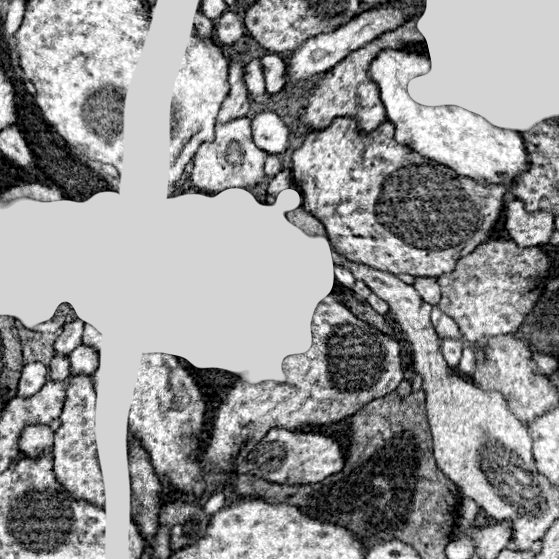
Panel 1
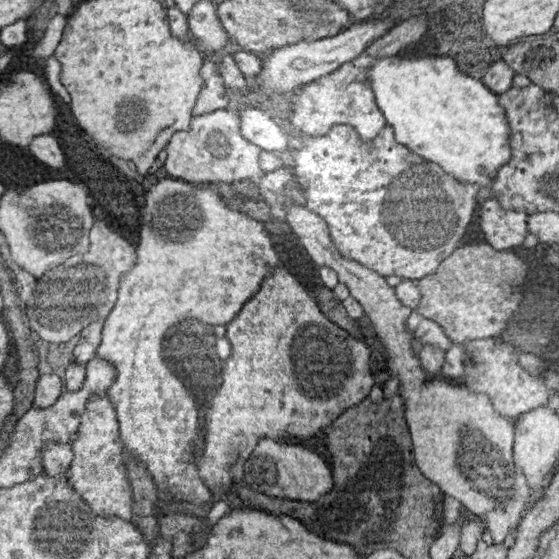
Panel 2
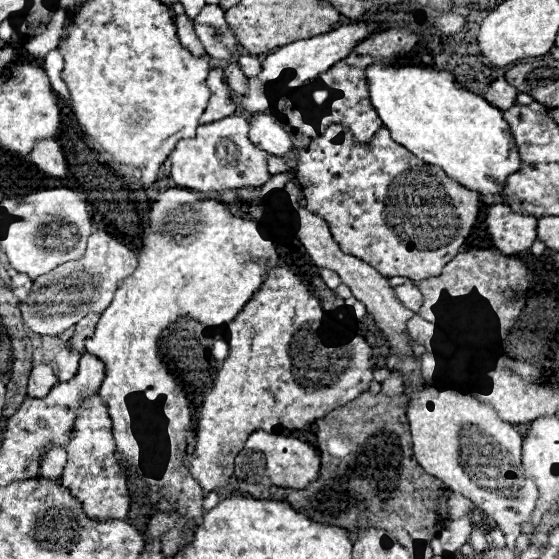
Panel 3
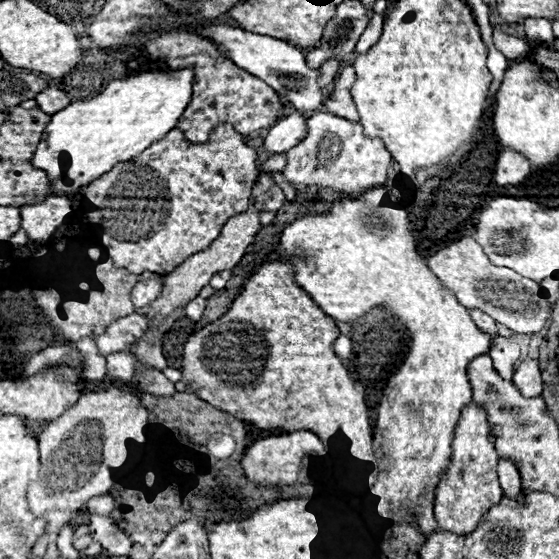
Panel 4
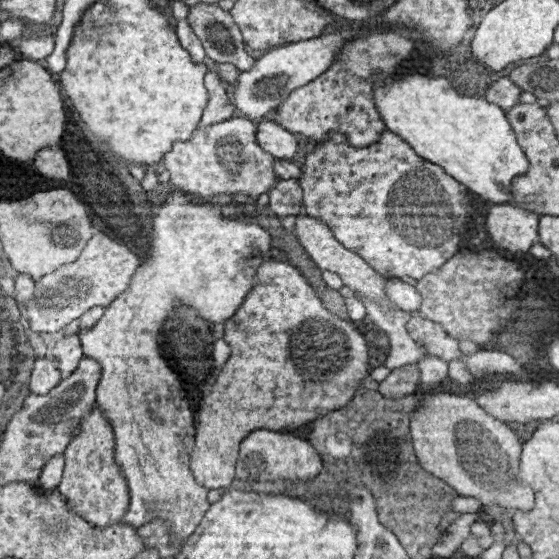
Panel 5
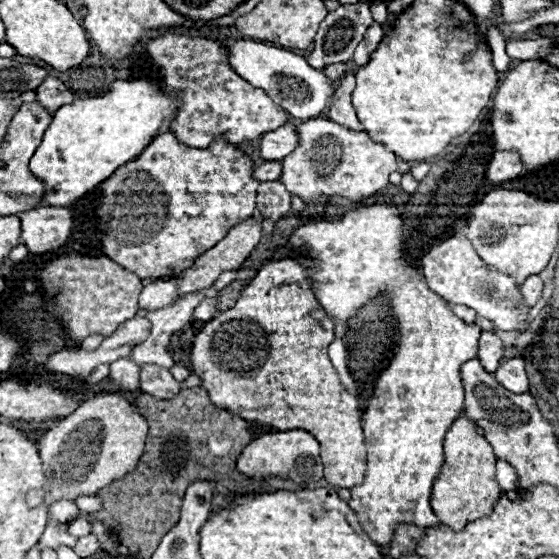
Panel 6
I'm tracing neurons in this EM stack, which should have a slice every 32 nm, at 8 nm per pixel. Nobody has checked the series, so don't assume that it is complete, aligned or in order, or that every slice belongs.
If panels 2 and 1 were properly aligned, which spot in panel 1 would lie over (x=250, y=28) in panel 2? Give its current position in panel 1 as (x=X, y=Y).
(x=274, y=28)

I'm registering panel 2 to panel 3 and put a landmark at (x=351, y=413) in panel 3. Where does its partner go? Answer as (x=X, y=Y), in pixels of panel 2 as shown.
(x=355, y=420)

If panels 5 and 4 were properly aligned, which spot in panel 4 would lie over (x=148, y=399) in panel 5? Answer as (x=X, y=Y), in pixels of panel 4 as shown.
(x=420, y=399)

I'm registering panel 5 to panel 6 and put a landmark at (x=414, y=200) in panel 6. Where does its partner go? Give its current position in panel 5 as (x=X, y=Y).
(x=144, y=200)

